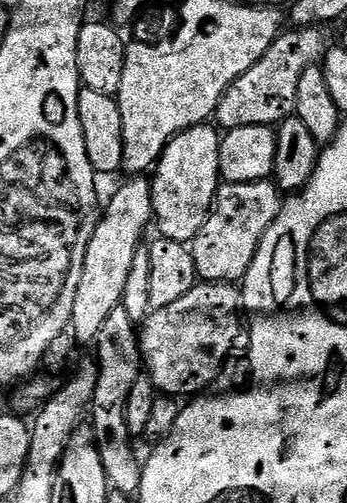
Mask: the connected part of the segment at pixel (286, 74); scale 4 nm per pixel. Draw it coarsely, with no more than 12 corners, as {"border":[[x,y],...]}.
{"border":[[321,28],[279,35],[228,87],[223,130],[295,116],[300,77],[323,60]]}

